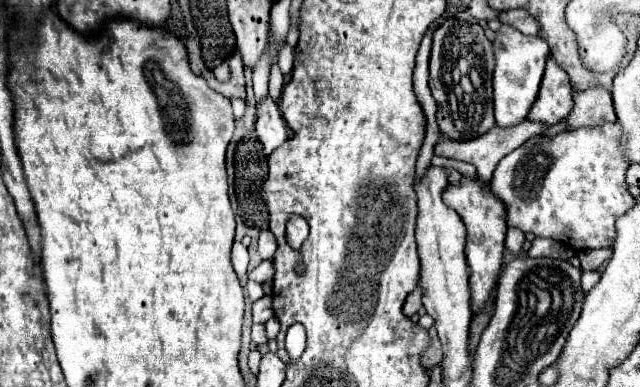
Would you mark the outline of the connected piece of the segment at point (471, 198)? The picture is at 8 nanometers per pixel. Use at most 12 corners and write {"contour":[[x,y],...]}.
{"contour":[[463,178],[443,202],[467,226],[473,312],[503,266],[505,206],[489,184]]}

